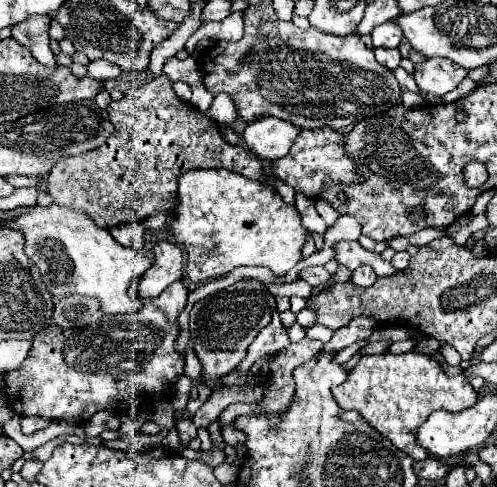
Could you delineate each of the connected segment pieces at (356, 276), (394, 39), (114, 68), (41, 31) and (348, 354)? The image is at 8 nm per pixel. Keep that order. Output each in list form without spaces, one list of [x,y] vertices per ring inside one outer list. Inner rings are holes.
[[[363,266],[363,268],[357,268],[355,272],[353,272],[353,278],[351,278],[357,286],[363,286],[363,288],[369,288],[369,286],[373,286],[373,282],[377,280],[377,276],[375,276],[375,272],[371,272],[371,268],[367,268],[367,266]]]
[[[385,22],[385,24],[379,24],[373,28],[371,38],[373,38],[375,48],[379,48],[379,46],[397,48],[403,38],[403,30],[395,22]]]
[[[93,60],[89,64],[89,76],[95,80],[113,80],[121,74],[121,68],[117,64],[109,64],[109,60]]]
[[[29,16],[23,24],[15,24],[11,32],[19,44],[27,46],[33,52],[35,60],[45,66],[55,66],[57,62],[49,48],[49,22],[49,16]]]
[[[367,340],[355,342],[355,344],[351,344],[349,348],[343,348],[343,350],[337,354],[337,360],[339,360],[339,362],[347,362],[347,360],[351,360],[361,348],[365,348],[365,346],[367,346]]]

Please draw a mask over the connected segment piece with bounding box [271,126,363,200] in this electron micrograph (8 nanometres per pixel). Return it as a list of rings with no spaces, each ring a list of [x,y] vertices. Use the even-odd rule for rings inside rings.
[[[313,128],[313,130],[301,130],[291,152],[283,158],[273,160],[271,164],[273,174],[289,184],[295,192],[301,192],[307,198],[321,198],[321,192],[325,184],[335,182],[335,184],[359,184],[363,182],[361,172],[359,172],[359,162],[351,156],[347,156],[345,150],[345,134],[333,130],[333,128]]]

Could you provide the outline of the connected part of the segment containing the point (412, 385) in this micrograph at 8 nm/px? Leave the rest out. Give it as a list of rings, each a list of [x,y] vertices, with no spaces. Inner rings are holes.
[[[375,354],[361,356],[355,368],[349,372],[349,380],[333,388],[333,398],[343,410],[357,410],[375,430],[387,436],[399,450],[413,460],[425,460],[427,450],[419,448],[415,440],[417,428],[435,410],[459,412],[477,402],[479,394],[473,390],[465,374],[449,378],[441,364],[427,354]]]

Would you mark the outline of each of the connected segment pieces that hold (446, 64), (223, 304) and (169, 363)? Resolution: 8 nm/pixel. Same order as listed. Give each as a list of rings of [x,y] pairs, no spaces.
[[[427,58],[425,62],[415,64],[413,76],[423,92],[443,96],[459,86],[459,82],[467,76],[467,70],[451,64],[451,60]]]
[[[237,282],[225,290],[219,290],[213,296],[207,296],[191,308],[191,340],[195,354],[203,362],[205,378],[221,378],[229,374],[247,354],[247,346],[255,340],[261,328],[271,322],[275,310],[275,296],[263,282]]]
[[[179,280],[179,284],[171,284],[163,296],[157,296],[155,300],[143,300],[141,308],[135,312],[103,316],[103,320],[85,328],[67,330],[49,326],[47,330],[39,332],[39,336],[33,336],[31,350],[23,364],[17,370],[5,374],[7,406],[19,416],[43,416],[71,424],[79,424],[79,418],[81,422],[87,422],[99,410],[113,410],[119,414],[131,410],[149,410],[154,406],[154,400],[163,400],[173,392],[177,378],[183,374],[185,358],[177,350],[175,342],[179,336],[177,318],[187,304],[187,294],[189,290]]]

